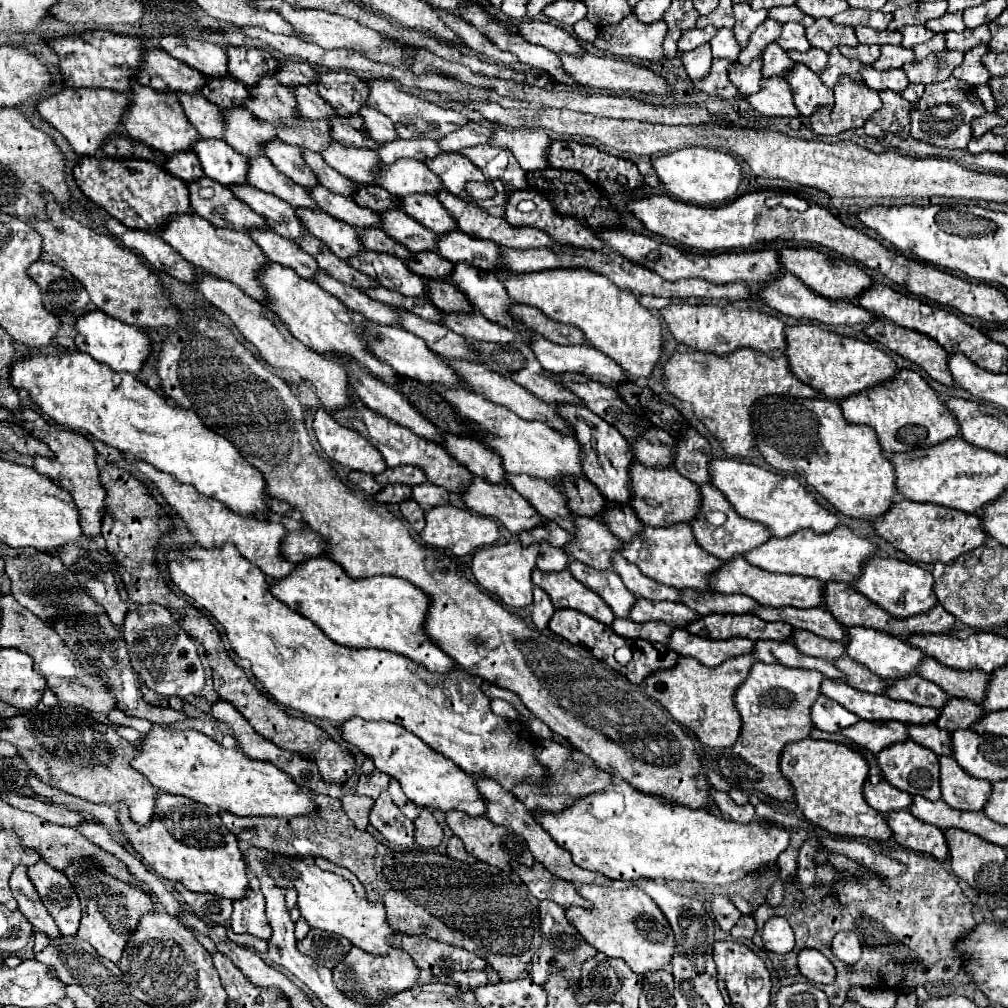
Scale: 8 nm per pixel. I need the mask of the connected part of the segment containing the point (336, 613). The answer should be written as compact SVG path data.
M327 556L297 564L283 580L271 586L271 592L289 608L317 624L333 642L349 648L377 648L401 654L421 664L429 672L449 674L457 664L425 634L423 622L431 598L411 582L397 576L351 578Z

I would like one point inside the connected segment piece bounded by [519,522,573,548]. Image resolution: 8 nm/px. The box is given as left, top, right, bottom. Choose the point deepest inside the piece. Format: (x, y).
(551, 533)

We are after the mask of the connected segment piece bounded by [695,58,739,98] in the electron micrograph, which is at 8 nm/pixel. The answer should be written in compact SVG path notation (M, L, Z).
M715 58L709 76L695 82L697 90L701 90L705 94L721 96L721 98L735 98L739 94L739 90L729 82L729 66L733 66L733 62Z

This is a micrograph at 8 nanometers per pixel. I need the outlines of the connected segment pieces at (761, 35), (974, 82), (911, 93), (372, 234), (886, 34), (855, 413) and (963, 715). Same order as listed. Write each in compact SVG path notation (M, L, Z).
M767 20L763 22L749 38L749 46L745 50L741 50L739 54L739 64L741 66L749 66L749 62L753 62L753 58L759 58L761 56L761 50L765 50L765 46L773 44L777 34L781 34L781 24L775 22L775 20Z
M977 46L969 52L965 52L965 60L961 66L957 66L957 70L953 70L955 78L961 78L963 82L969 82L971 86L981 86L987 84L987 80L991 78L989 70L981 64L981 56L987 52L985 46Z
M909 84L909 86L901 92L901 96L903 96L905 100L909 100L911 104L915 104L915 102L923 96L923 84Z
M361 230L361 240L367 250L393 254L401 260L411 258L411 252L405 246L401 246L399 242L395 242L393 238L389 238L389 234L385 234L383 230Z
M857 26L855 28L855 34L857 34L857 40L859 44L877 44L877 46L883 46L883 44L893 44L893 46L899 46L901 44L901 32L889 32L889 30L873 30L873 28L865 28L865 26Z
M901 370L897 372L893 382L849 396L839 404L849 422L871 426L877 432L879 444L885 454L899 454L923 446L937 446L949 438L959 436L961 432L961 428L957 426L957 418L953 418L953 412L947 410L945 402L915 370Z
M949 698L949 702L941 710L937 726L945 728L949 732L961 730L961 728L971 728L985 714L987 714L987 710L983 706L979 706L979 704L975 704L975 702Z

